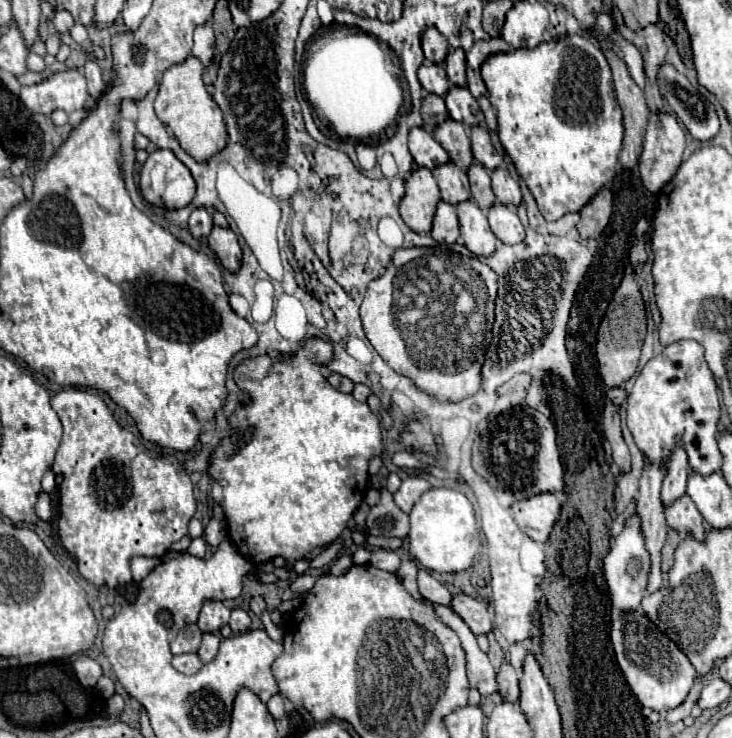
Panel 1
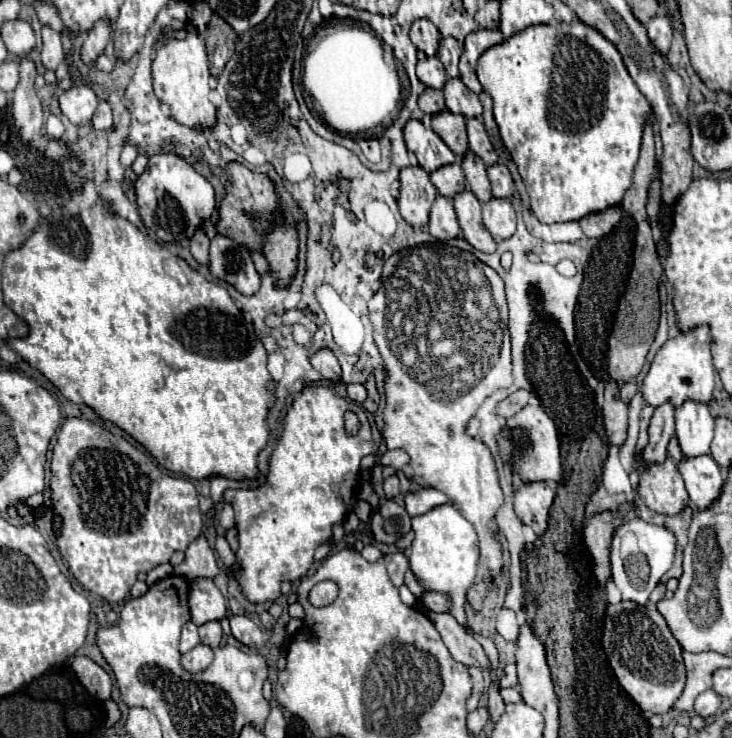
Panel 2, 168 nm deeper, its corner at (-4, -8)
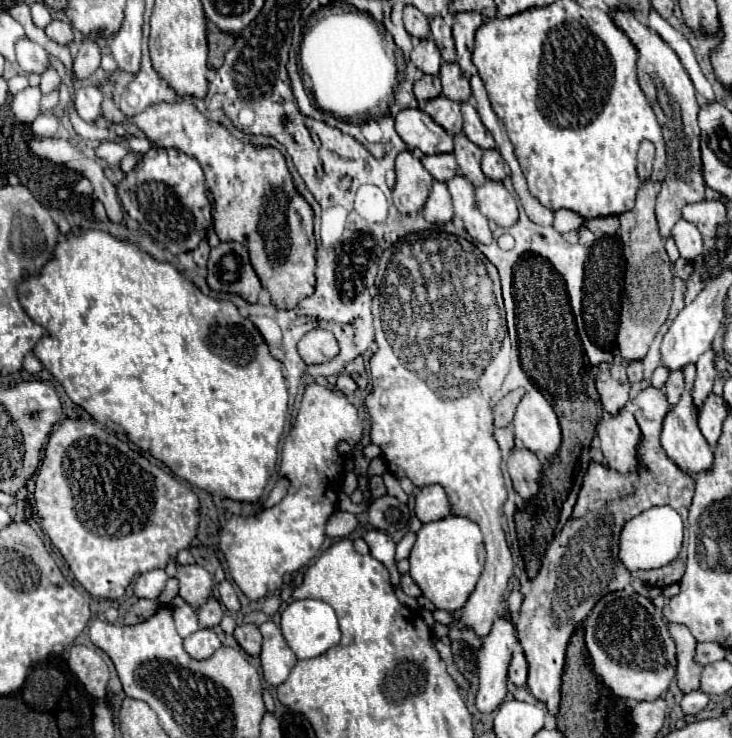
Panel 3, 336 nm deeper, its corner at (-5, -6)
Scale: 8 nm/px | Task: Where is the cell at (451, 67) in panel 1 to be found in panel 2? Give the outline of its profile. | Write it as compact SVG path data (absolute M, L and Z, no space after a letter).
M448 37L448 39L444 39L444 41L440 43L438 57L440 57L440 61L444 63L444 69L446 69L446 73L448 73L450 79L458 79L458 77L460 77L460 69L458 69L458 59L460 59L460 55L462 55L462 45L460 45L456 39Z

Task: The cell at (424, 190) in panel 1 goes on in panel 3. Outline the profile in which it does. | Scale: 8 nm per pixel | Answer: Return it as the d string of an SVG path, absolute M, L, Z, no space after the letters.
M403 151L395 159L397 181L393 187L393 203L401 213L419 213L429 197L433 177L417 157Z

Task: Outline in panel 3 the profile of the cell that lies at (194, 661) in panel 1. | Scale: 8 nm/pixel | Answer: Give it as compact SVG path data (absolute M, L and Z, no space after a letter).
M199 629L183 641L183 647L193 659L207 659L221 647L221 641L213 629Z

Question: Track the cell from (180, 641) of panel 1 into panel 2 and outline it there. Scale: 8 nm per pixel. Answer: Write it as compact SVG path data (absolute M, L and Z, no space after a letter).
M190 621L190 623L186 623L184 629L182 629L182 637L180 637L180 653L186 653L186 651L194 649L198 643L200 643L200 639L198 639L198 627Z

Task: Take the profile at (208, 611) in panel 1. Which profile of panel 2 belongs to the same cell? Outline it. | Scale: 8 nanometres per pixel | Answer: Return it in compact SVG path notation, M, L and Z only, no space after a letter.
M194 579L190 585L190 613L192 623L202 625L208 621L222 621L228 617L226 599L212 579Z

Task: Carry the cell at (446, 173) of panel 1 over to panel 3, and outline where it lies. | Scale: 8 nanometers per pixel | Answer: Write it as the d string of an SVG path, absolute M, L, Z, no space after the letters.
M453 153L423 155L421 163L437 181L449 181L457 173L457 161L455 161Z

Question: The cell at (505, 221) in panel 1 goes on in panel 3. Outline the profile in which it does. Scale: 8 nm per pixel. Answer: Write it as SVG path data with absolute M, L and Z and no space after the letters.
M487 179L483 185L475 187L475 201L479 211L499 227L511 227L519 219L515 197L501 181Z

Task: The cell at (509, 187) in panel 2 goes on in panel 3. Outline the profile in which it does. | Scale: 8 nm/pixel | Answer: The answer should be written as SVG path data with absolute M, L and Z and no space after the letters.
M485 149L483 151L483 159L481 159L481 169L485 173L485 177L493 179L493 181L503 181L505 179L505 161L499 155L497 149Z

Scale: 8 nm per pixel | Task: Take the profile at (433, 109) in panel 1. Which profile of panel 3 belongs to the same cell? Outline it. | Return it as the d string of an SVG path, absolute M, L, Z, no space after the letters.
M423 75L421 79L415 81L413 91L415 91L415 97L417 97L419 101L435 99L435 97L441 95L441 81L439 81L439 77L435 77L435 75Z

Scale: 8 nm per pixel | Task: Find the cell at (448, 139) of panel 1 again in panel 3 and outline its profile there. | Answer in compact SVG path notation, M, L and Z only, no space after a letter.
M439 95L431 101L427 101L425 105L425 113L431 115L431 119L435 123L439 123L447 133L457 135L463 127L463 119L461 119L461 105Z

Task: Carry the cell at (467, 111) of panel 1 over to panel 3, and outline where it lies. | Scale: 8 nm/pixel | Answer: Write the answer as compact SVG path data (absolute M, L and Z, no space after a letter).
M441 63L441 71L439 71L439 79L443 83L443 95L449 97L451 101L463 103L471 97L471 87L469 87L469 79L463 75L463 71L459 69L457 63Z

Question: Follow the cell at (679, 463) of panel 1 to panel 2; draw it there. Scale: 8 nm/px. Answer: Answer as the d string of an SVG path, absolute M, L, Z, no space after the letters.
M686 401L676 409L676 439L686 459L710 453L710 439L714 439L714 419L706 405Z

